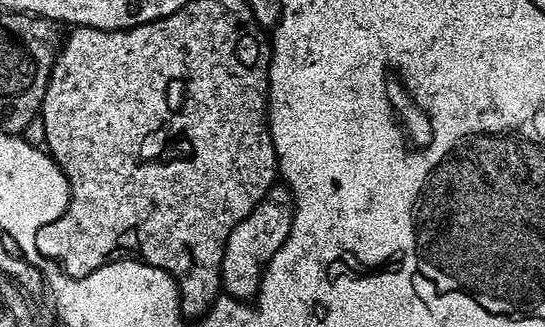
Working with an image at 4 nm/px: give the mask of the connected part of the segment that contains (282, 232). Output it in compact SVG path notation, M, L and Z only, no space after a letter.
M274 183L255 203L253 210L240 221L225 239L223 263L221 264L221 289L230 297L253 299L261 285L267 263L283 247L293 222L293 192L284 183Z

